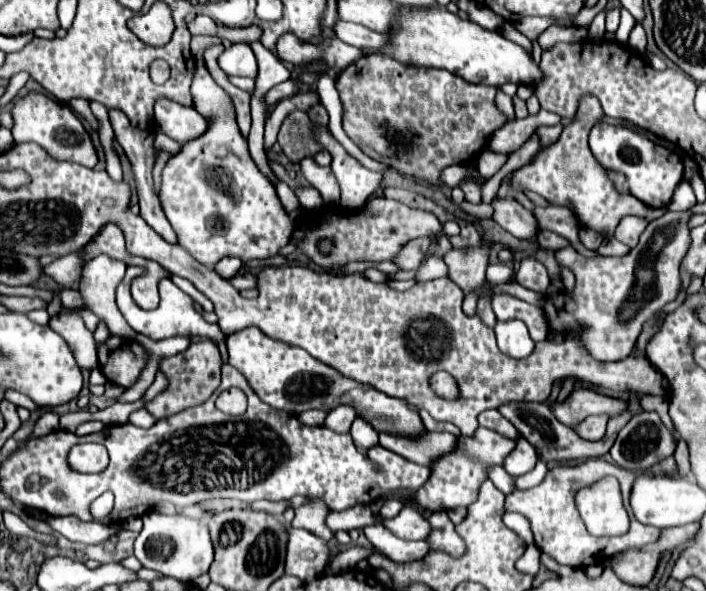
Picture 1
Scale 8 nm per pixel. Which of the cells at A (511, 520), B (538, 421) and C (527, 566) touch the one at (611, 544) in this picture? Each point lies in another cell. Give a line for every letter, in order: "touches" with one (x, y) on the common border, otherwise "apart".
A: touches (528, 521)
B: touches (595, 456)
C: touches (538, 549)

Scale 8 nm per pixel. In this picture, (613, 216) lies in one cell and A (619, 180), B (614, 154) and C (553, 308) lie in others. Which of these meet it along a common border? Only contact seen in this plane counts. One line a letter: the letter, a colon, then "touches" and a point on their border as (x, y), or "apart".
A: touches (613, 185)
B: touches (590, 148)
C: touches (658, 217)

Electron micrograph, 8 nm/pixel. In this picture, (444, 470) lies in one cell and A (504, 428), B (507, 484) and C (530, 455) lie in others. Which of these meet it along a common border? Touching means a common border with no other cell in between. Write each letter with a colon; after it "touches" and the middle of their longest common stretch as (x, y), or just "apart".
A: touches (498, 432)
B: touches (492, 467)
C: touches (510, 454)

